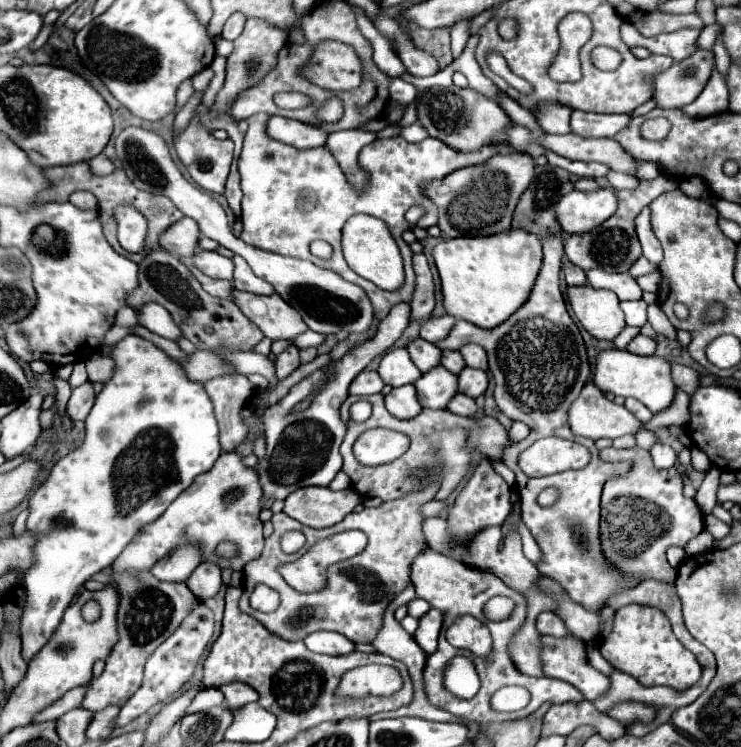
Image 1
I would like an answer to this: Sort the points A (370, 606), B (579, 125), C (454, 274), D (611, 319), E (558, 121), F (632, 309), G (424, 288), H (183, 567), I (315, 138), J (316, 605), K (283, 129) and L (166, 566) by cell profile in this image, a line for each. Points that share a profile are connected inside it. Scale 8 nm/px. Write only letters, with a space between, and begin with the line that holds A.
A J
B
C
D
E
F
G
H L
I K

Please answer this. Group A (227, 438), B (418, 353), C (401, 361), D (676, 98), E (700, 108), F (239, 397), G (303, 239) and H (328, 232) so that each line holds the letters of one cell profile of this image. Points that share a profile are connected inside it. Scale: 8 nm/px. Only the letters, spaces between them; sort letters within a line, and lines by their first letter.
A F
B
C
D
E
G H

